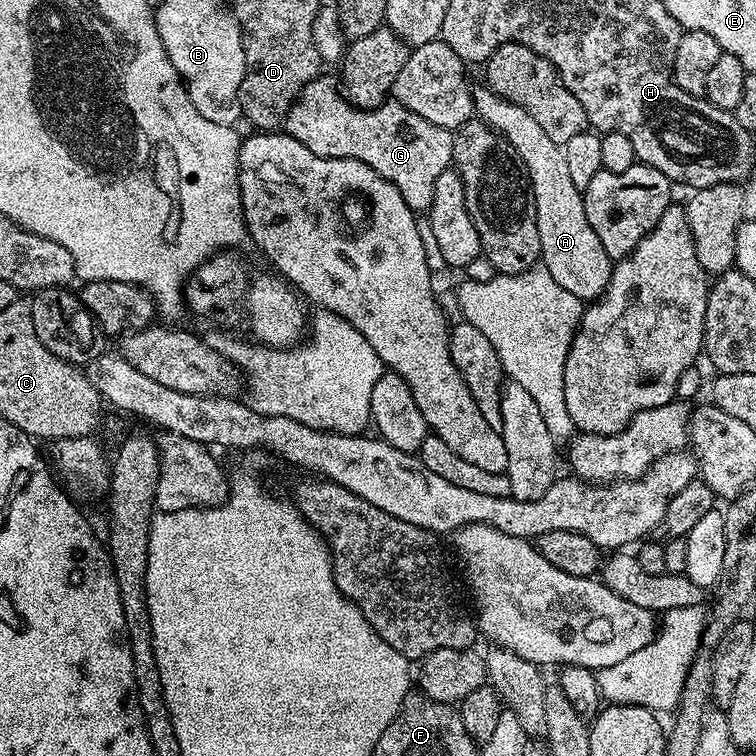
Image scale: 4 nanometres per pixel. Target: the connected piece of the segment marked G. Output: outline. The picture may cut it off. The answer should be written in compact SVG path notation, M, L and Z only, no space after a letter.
M324 79L312 80L300 92L300 97L292 103L288 116L284 119L283 131L298 142L302 142L302 146L314 150L314 154L322 158L350 158L358 162L366 162L370 170L386 178L400 191L406 206L410 206L412 212L427 213L434 198L434 182L438 182L438 174L453 167L453 129L434 126L434 122L426 122L426 118L406 110L406 106L395 102L385 102L380 107L372 109L353 107L351 101L336 84L337 89L330 81Z

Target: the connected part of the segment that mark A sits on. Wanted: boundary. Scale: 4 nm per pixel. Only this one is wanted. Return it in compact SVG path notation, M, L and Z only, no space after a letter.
M488 86L475 89L474 112L504 137L532 183L542 267L551 274L554 282L558 282L558 286L562 286L562 290L570 290L574 298L582 302L599 301L612 277L614 262L606 250L602 250L594 226L590 226L586 219L584 193L570 179L563 147L552 142L522 106L508 101Z

